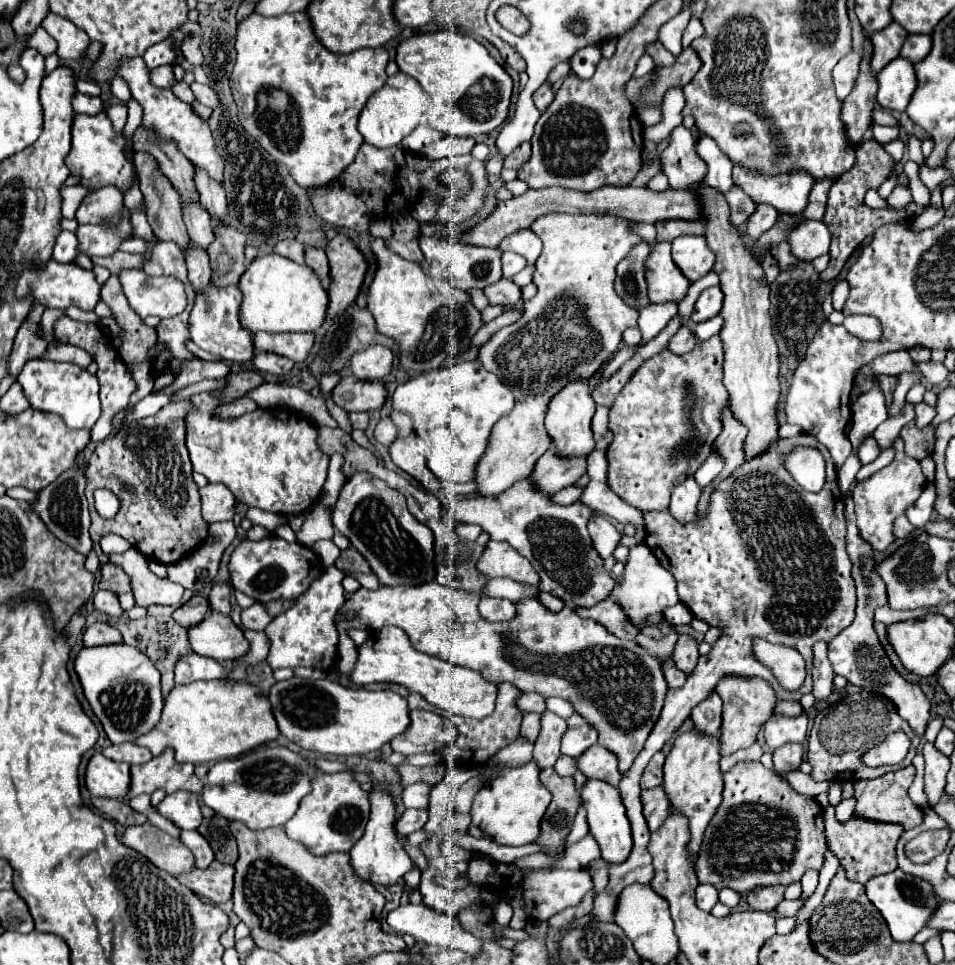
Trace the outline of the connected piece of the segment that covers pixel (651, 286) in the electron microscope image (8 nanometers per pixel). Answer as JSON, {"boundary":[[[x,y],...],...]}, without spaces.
{"boundary":[[[658,242],[646,262],[648,298],[652,304],[684,300],[690,280],[680,274],[670,256],[670,242]]]}

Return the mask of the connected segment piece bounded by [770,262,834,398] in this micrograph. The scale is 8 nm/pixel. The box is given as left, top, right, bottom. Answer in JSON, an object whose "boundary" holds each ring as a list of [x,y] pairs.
{"boundary":[[[810,262],[800,264],[792,272],[780,272],[776,282],[770,286],[770,316],[772,316],[772,332],[778,340],[780,348],[780,384],[782,384],[782,398],[788,394],[788,386],[792,382],[792,374],[798,368],[798,362],[806,356],[806,346],[812,342],[818,328],[826,322],[822,312],[822,302],[828,292],[832,292],[834,282],[822,282],[820,272],[814,270]]]}

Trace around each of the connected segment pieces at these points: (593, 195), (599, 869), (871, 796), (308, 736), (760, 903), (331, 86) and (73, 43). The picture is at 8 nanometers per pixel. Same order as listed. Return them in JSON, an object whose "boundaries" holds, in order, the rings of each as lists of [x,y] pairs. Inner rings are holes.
{"boundaries":[[[[602,186],[592,192],[580,192],[580,190],[566,190],[566,188],[542,188],[542,190],[528,190],[522,196],[514,196],[512,200],[500,202],[496,212],[492,212],[484,222],[480,222],[476,228],[466,232],[462,236],[462,242],[474,244],[474,246],[492,246],[496,248],[500,240],[504,240],[508,234],[528,228],[538,216],[548,212],[566,212],[566,214],[614,214],[626,220],[636,222],[658,222],[666,218],[684,218],[684,220],[700,220],[700,202],[698,196],[690,190],[664,190],[654,192],[650,188],[636,188],[636,186]]],[[[594,860],[590,866],[588,866],[588,872],[592,874],[592,880],[594,880],[594,892],[600,894],[604,892],[606,884],[608,884],[608,866],[604,860]]],[[[906,766],[900,768],[896,772],[888,772],[884,776],[874,778],[874,780],[858,780],[854,782],[854,798],[856,798],[856,808],[854,808],[854,816],[862,816],[868,818],[872,822],[890,822],[890,824],[902,824],[906,830],[916,828],[922,824],[924,820],[924,810],[918,808],[910,796],[908,796],[908,788],[910,788],[916,775],[914,766]]],[[[334,674],[322,680],[290,678],[276,682],[268,694],[280,732],[304,750],[320,754],[368,754],[380,750],[410,724],[406,698],[392,690],[352,690],[342,686]]],[[[764,886],[758,890],[750,890],[746,894],[746,902],[752,910],[772,912],[784,900],[784,886]]],[[[252,12],[248,18],[238,22],[238,38],[236,38],[236,66],[232,72],[232,94],[238,104],[238,118],[244,130],[260,142],[260,146],[278,162],[282,162],[294,182],[304,188],[326,184],[340,176],[340,172],[354,162],[360,144],[364,142],[358,132],[358,114],[366,100],[384,86],[386,82],[386,64],[388,52],[386,48],[362,48],[350,54],[336,54],[324,48],[316,34],[312,32],[312,22],[306,18],[306,12],[280,14],[274,18],[260,16]],[[270,88],[282,90],[288,94],[288,106],[282,112],[274,112],[268,106]]],[[[48,12],[42,26],[58,42],[56,54],[62,60],[82,60],[84,58],[86,48],[90,44],[84,30],[76,28],[70,20],[66,20],[66,18],[62,18],[62,16],[54,14],[54,12]]]]}

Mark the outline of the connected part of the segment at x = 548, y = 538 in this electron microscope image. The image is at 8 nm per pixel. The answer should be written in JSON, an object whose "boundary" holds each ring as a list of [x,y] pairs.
{"boundary":[[[520,480],[506,492],[484,498],[464,498],[452,506],[456,522],[480,524],[490,540],[508,542],[516,552],[530,560],[540,576],[538,592],[550,592],[572,608],[594,606],[612,596],[616,586],[614,576],[604,568],[604,560],[594,550],[588,534],[588,518],[592,510],[580,502],[572,506],[558,506],[550,496],[534,490],[530,480]]]}

